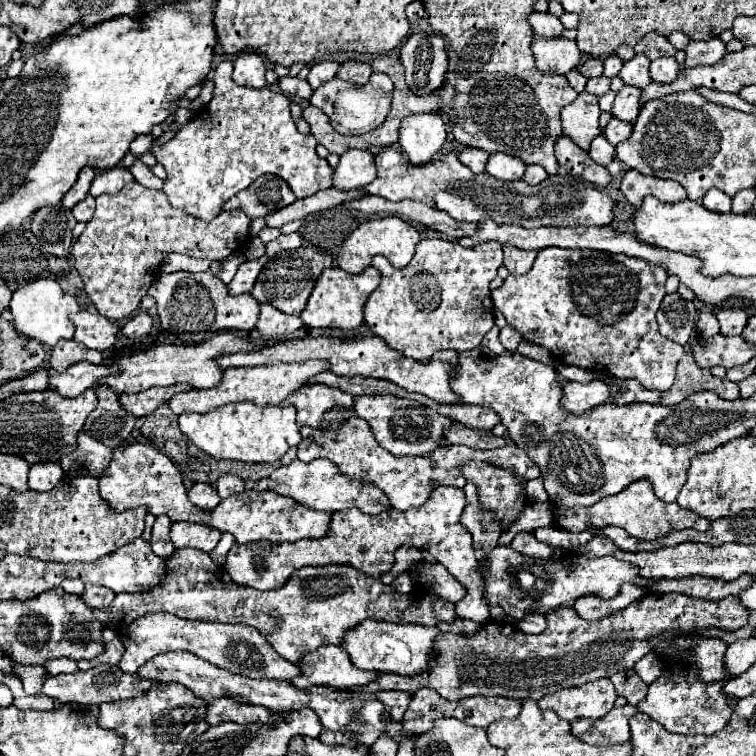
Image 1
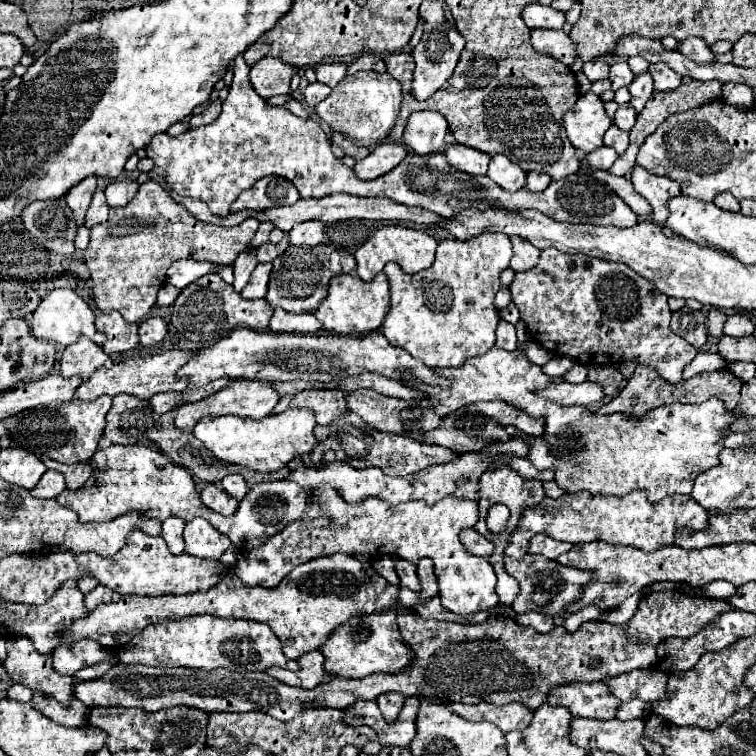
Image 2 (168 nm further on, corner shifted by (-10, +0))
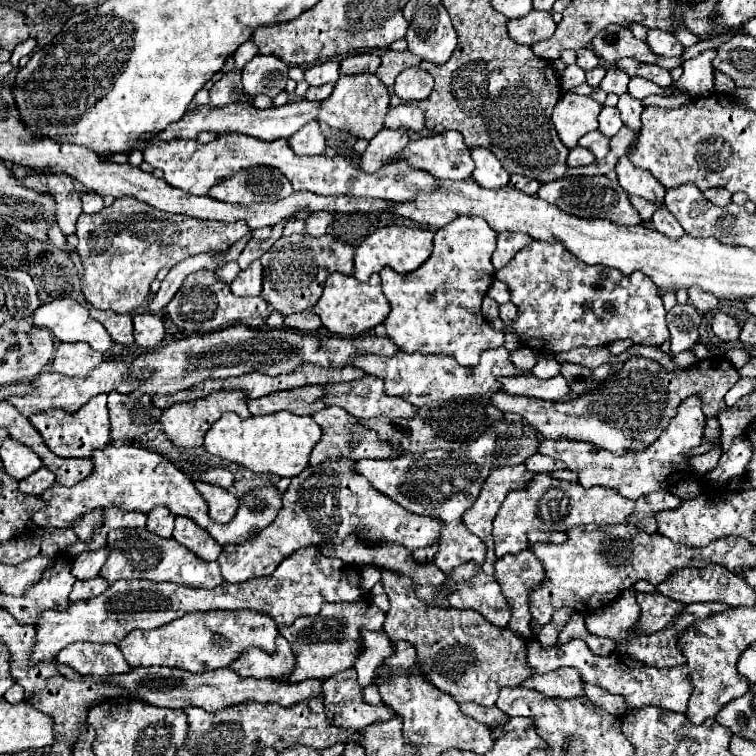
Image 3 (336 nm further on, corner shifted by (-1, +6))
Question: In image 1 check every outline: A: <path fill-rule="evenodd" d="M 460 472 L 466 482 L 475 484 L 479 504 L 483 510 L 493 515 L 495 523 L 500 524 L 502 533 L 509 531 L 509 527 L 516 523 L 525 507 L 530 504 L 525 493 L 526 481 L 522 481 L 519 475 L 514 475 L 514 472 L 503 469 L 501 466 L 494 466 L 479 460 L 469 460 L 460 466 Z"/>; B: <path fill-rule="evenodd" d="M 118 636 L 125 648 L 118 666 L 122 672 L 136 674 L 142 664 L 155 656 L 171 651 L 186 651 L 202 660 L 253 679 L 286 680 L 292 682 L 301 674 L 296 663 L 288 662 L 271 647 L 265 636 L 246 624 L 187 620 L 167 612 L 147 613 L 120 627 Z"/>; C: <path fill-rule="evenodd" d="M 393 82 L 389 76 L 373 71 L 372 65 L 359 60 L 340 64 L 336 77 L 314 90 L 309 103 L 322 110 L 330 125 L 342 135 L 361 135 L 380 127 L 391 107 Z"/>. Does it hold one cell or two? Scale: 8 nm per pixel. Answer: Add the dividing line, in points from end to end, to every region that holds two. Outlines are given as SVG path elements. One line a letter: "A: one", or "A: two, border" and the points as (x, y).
A: one
B: one
C: two, border (373, 71), (368, 80), (362, 84), (352, 83), (338, 76), (336, 77)

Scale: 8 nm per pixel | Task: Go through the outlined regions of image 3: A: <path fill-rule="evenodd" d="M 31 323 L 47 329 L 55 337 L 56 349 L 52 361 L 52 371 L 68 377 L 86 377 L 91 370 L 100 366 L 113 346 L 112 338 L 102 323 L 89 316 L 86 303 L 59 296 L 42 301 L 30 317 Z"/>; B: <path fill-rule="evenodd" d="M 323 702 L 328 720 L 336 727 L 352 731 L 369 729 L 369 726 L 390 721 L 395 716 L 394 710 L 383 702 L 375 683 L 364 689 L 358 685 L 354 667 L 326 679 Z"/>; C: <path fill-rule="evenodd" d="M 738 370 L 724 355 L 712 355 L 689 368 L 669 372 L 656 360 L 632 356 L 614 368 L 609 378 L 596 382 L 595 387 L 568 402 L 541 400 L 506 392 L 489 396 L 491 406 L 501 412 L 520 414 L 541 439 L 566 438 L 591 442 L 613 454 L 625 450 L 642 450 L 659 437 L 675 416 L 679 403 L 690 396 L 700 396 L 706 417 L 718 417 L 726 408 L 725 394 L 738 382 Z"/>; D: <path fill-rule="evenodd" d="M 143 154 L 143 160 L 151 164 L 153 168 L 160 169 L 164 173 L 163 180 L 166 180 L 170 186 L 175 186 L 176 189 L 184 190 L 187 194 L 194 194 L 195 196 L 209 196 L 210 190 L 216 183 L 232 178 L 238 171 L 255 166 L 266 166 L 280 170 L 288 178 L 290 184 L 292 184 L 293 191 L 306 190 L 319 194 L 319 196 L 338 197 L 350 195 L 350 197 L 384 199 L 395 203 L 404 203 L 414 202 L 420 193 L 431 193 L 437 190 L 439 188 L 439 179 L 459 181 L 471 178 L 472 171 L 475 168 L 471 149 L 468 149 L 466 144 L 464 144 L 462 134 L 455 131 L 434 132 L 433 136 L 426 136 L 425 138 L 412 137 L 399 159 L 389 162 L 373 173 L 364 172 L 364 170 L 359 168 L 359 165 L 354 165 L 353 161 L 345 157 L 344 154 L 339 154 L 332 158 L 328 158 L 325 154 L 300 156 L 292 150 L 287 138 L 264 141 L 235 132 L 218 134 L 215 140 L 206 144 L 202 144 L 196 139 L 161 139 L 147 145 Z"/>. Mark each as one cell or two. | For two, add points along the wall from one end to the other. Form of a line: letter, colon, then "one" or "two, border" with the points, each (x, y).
A: two, border (58, 343), (61, 341), (85, 341), (94, 349), (106, 354)
B: two, border (362, 688), (362, 697), (368, 703), (372, 705), (384, 704)
C: one
D: two, border (401, 157), (405, 157), (414, 166), (429, 171), (438, 179)

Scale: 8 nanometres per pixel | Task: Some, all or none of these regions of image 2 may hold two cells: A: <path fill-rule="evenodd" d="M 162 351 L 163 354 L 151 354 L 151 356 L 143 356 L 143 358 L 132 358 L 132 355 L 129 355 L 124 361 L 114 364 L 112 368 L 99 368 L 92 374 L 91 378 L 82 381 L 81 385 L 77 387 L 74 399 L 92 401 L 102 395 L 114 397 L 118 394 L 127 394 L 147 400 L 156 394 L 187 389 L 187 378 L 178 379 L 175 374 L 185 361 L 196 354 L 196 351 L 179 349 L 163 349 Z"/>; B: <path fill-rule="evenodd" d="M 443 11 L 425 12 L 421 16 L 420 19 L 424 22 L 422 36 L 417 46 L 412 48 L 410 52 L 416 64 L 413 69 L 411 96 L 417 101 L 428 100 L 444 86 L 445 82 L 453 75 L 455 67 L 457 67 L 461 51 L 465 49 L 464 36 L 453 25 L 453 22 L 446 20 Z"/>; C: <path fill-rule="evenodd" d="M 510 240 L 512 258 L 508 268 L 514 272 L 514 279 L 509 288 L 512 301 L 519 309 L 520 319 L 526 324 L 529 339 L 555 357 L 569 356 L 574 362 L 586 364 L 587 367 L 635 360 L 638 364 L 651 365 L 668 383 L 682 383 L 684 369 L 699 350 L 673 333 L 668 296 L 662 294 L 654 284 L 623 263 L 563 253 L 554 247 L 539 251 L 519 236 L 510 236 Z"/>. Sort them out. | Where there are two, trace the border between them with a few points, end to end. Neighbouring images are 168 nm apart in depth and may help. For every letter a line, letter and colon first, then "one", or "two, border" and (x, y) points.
A: one
B: one
C: two, border (540, 251), (535, 265), (514, 273)

